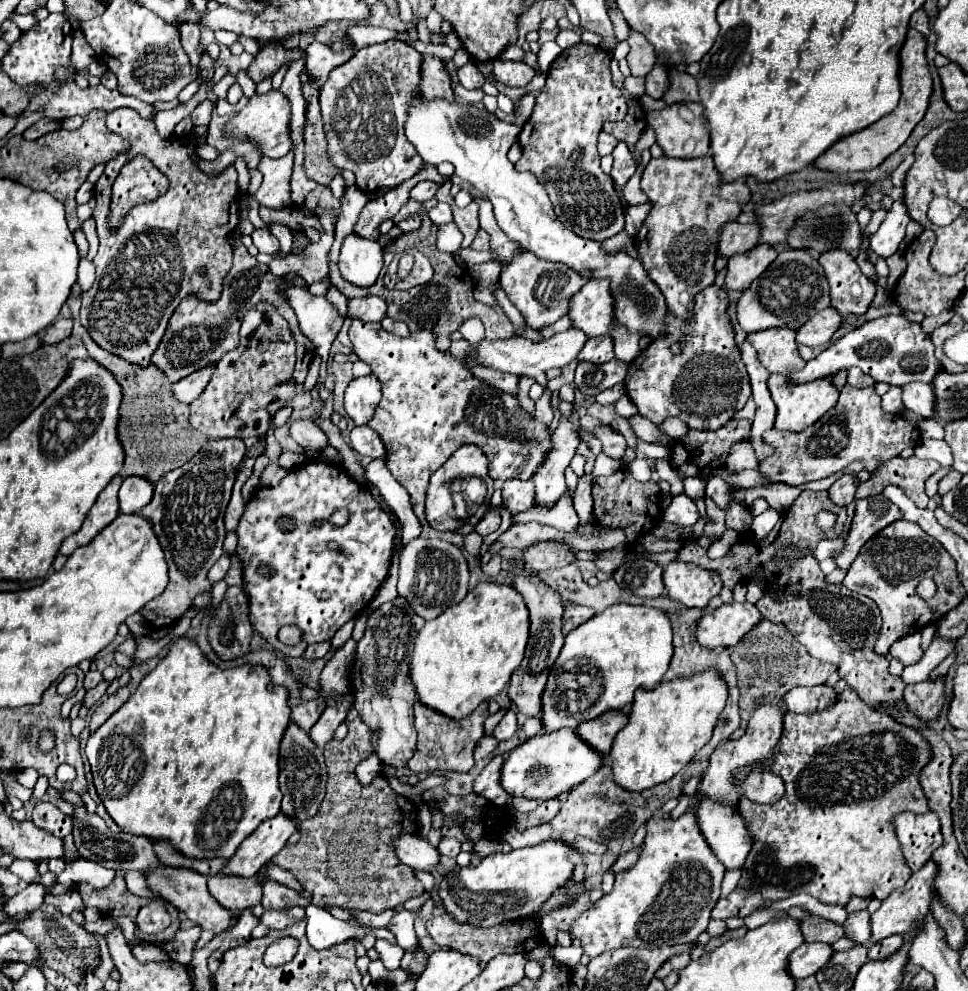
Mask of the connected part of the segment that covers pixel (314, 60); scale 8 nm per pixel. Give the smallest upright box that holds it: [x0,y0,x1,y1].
[306,41,356,89]

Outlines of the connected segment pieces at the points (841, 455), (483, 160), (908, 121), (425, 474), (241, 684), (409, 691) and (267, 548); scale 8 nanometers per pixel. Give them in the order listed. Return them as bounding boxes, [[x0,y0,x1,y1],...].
[[758,385,918,485],[404,97,666,339],[814,29,932,173],[350,319,552,525],[86,639,290,859],[352,597,424,767],[236,459,396,657]]

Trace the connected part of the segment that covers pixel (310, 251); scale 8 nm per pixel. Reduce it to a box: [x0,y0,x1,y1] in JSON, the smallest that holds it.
[267,213,335,284]

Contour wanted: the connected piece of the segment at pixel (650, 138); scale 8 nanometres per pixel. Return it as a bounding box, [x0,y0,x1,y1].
[635,127,656,155]

